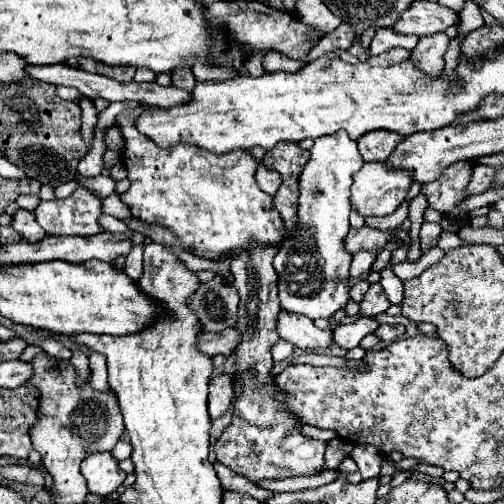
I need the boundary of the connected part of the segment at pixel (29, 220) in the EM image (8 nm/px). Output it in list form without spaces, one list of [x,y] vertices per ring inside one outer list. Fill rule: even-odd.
[[[17,209],[13,215],[11,215],[11,227],[23,237],[27,239],[29,243],[37,243],[45,237],[45,231],[37,225],[35,221],[35,215],[31,211],[25,211],[25,209]]]

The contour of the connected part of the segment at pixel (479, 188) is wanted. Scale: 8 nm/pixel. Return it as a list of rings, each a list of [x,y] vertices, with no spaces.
[[[475,165],[473,175],[471,175],[471,181],[469,181],[467,189],[465,189],[467,197],[485,193],[485,191],[491,187],[491,183],[493,183],[493,175],[495,175],[495,169],[493,169],[493,167],[487,167],[487,165]]]

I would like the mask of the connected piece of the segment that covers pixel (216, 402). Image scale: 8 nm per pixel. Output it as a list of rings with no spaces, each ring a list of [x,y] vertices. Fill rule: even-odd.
[[[217,375],[209,381],[209,415],[219,419],[233,403],[233,383],[231,375]]]

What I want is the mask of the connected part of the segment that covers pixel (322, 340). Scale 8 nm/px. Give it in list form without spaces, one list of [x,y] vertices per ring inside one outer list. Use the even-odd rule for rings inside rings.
[[[285,309],[279,313],[277,331],[281,339],[305,351],[317,351],[333,345],[333,331],[319,329],[309,317],[299,313],[287,313]]]

